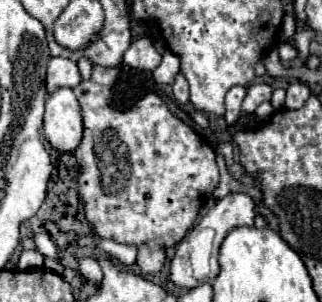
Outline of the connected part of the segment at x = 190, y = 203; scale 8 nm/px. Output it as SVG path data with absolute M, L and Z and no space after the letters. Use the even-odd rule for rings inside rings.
M124 63L118 69L96 65L92 77L74 89L84 117L84 137L74 151L80 177L76 183L54 153L54 171L40 215L56 223L62 233L78 237L96 233L116 243L138 245L138 267L152 275L162 269L164 249L178 245L192 229L200 207L218 187L220 175L216 151L156 95L162 87L154 83L152 73L130 69ZM118 69L122 69L122 81L118 81ZM146 91L154 93L142 97Z

